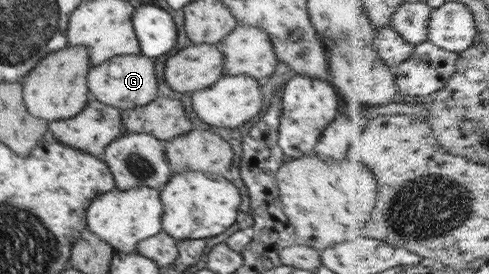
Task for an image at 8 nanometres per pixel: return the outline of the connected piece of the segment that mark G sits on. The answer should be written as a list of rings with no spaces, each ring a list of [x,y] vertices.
[[[142,54],[114,56],[98,66],[91,66],[87,84],[92,99],[114,106],[121,112],[138,106],[146,106],[158,96],[158,84],[154,78],[154,62],[150,60],[150,57]]]

